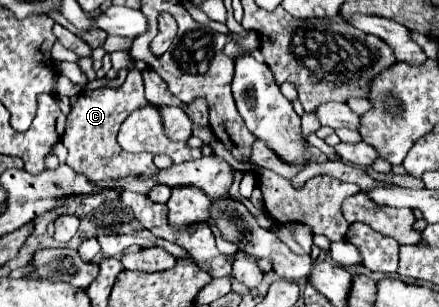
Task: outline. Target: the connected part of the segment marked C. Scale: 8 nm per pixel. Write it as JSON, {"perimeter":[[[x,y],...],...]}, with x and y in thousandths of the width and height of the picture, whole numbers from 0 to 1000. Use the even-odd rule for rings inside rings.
{"perimeter":[[[296,228],[273,287],[205,287],[187,300],[155,371],[150,423],[141,436],[141,469],[155,482],[150,534],[196,573],[210,599],[278,586],[278,580],[346,580],[364,554],[346,528],[346,502],[292,502],[264,463],[269,417],[287,378],[314,352],[333,345],[328,261],[314,228]]]}

